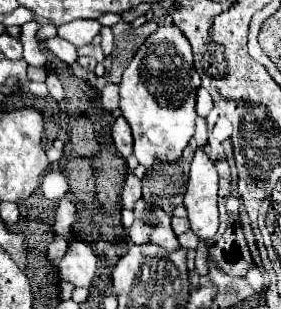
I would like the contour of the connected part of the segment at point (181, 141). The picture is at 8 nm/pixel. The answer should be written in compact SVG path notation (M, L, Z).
M165 24L159 26L137 50L133 60L123 72L121 78L121 112L125 120L129 122L133 130L133 140L135 140L135 156L141 166L149 168L157 160L173 162L181 156L183 148L189 144L195 132L195 90L199 86L185 86L185 82L201 82L199 74L193 68L193 52L189 40L183 36L183 32L175 24Z

